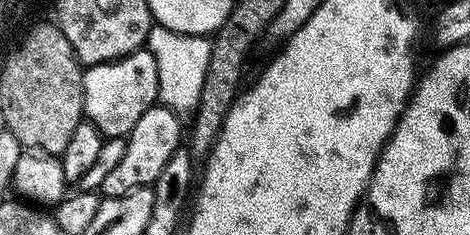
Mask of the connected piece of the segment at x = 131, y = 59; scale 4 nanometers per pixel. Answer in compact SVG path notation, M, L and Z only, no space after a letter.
M147 50L133 52L111 64L100 64L85 74L85 114L88 123L101 131L106 140L126 139L139 118L155 107L159 100L159 66Z

